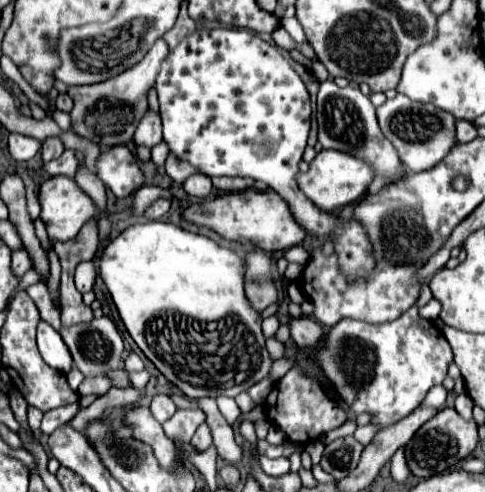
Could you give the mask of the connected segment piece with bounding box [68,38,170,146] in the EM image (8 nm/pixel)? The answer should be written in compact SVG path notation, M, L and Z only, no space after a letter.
M158 38L154 42L154 46L148 50L148 54L138 64L124 70L122 74L118 74L114 78L108 78L104 82L98 82L98 84L90 84L90 86L70 86L68 94L74 100L74 108L70 112L72 128L80 136L96 142L98 134L94 132L92 126L86 124L86 116L102 100L102 146L118 146L118 144L130 142L138 124L140 124L140 120L148 112L148 90L154 88L154 80L156 80L156 74L158 74L158 64L162 64L162 60L168 56L168 52L170 52L168 44L162 38Z

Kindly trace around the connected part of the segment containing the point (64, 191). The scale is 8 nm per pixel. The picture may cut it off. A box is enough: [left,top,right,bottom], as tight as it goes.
[38,176,96,242]

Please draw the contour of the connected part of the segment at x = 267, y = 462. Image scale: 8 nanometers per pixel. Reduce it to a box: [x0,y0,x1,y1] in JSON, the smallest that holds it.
[260,456,290,476]

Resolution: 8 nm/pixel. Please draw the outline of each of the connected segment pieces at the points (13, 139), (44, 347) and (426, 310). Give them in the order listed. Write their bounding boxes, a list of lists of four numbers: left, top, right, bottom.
[[8,134,40,162],[38,322,72,372],[420,298,442,320]]

